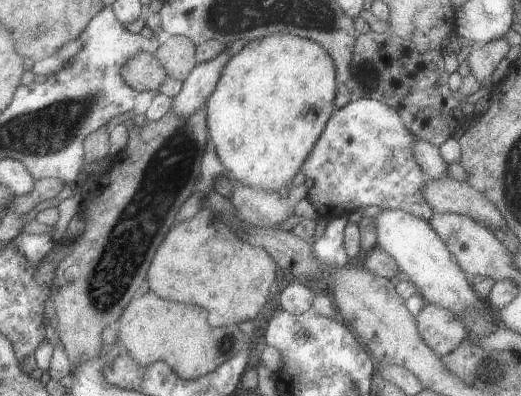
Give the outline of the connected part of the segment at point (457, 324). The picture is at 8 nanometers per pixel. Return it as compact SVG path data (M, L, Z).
M425 302L414 320L423 342L439 357L452 352L468 334L459 319L437 304Z

